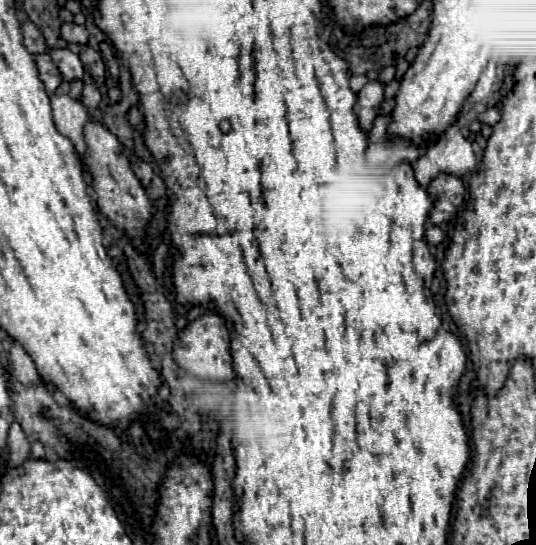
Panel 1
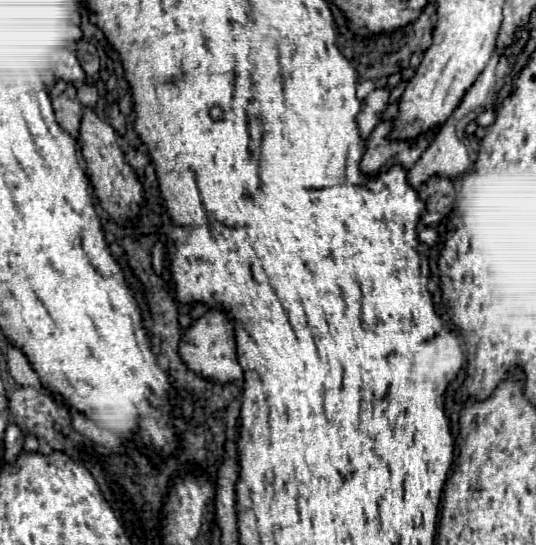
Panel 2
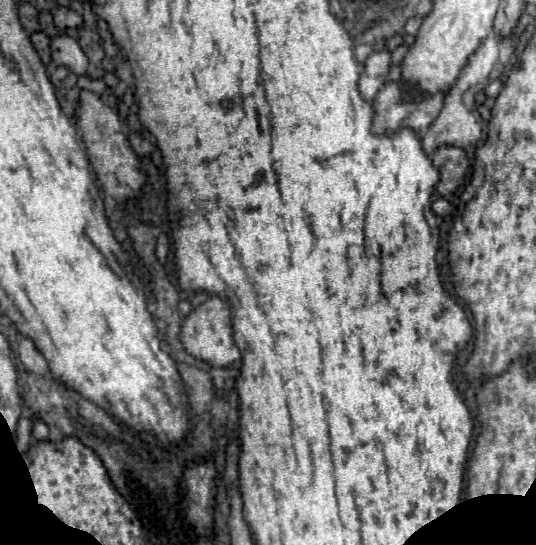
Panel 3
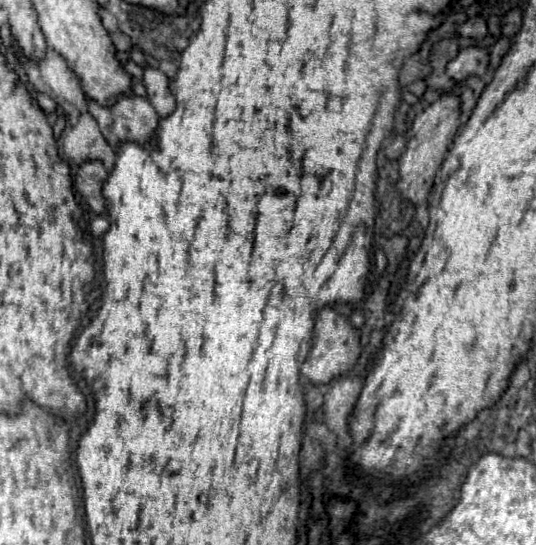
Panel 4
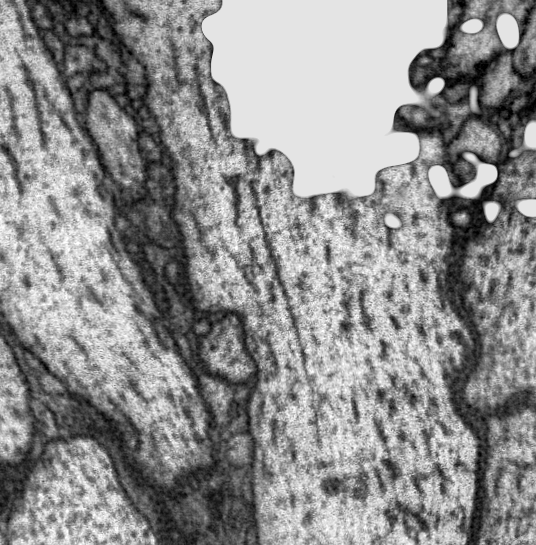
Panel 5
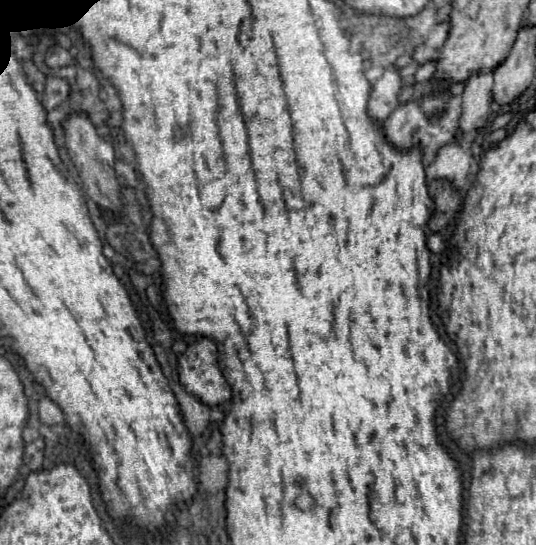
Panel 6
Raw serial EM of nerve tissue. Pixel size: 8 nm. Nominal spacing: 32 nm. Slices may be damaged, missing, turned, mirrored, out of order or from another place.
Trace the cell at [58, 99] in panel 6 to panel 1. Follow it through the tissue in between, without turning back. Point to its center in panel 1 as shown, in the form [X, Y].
[71, 69]

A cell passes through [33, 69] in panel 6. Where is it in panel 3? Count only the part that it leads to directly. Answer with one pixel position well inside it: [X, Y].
[41, 40]

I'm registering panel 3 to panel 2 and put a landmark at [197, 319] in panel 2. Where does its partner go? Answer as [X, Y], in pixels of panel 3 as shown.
[198, 304]

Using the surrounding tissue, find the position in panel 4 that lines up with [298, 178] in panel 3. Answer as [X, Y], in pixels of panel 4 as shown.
[235, 195]

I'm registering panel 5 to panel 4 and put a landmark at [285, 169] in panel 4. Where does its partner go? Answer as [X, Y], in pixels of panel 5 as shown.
[263, 167]

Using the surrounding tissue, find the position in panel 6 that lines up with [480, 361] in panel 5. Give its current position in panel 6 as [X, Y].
[468, 386]

